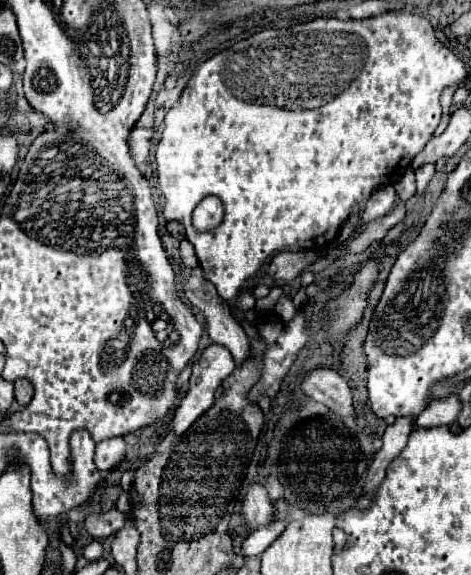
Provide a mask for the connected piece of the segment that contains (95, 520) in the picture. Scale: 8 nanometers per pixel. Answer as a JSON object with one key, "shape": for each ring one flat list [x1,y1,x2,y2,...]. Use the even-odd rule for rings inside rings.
{"shape":[[117,508,101,514,89,514,85,518,85,530,95,540,105,540,125,526,125,514]]}

